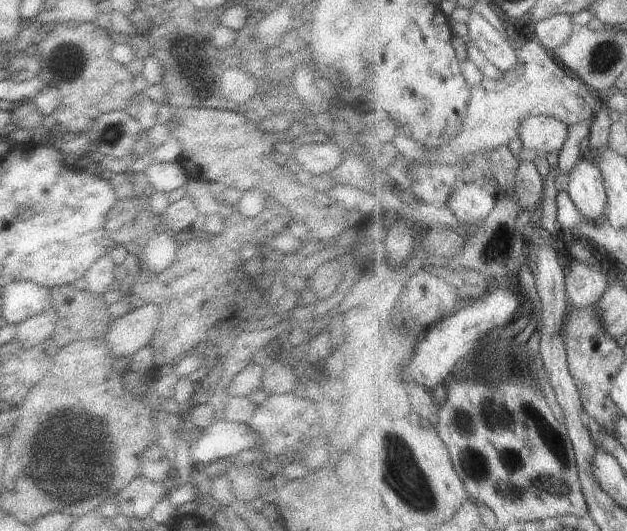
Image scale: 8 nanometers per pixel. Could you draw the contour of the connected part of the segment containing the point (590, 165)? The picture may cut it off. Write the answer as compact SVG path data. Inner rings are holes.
M585 156L569 172L567 192L576 207L588 220L603 220L609 197L601 168L590 156Z

